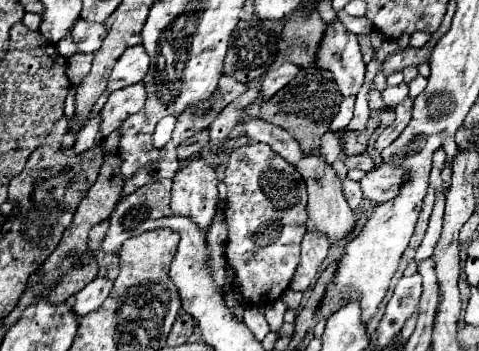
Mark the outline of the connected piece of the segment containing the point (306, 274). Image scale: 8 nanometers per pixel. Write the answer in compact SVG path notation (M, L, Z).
M306 233L302 241L302 257L296 275L290 283L290 291L306 291L316 277L324 257L328 255L328 239L320 233Z

